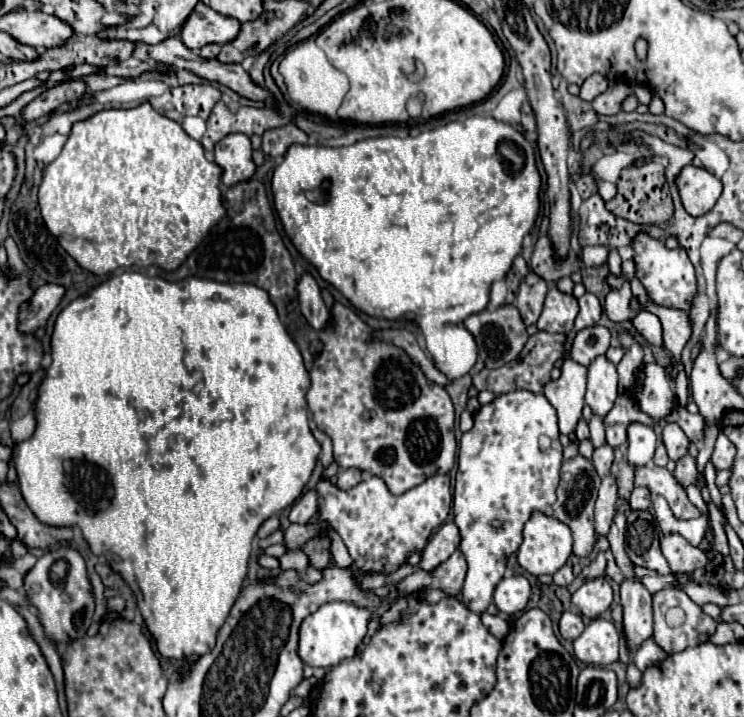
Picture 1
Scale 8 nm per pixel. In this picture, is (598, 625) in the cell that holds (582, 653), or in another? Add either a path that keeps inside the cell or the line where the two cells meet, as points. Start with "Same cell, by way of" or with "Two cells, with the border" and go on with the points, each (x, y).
Same cell, by way of (582, 652)

